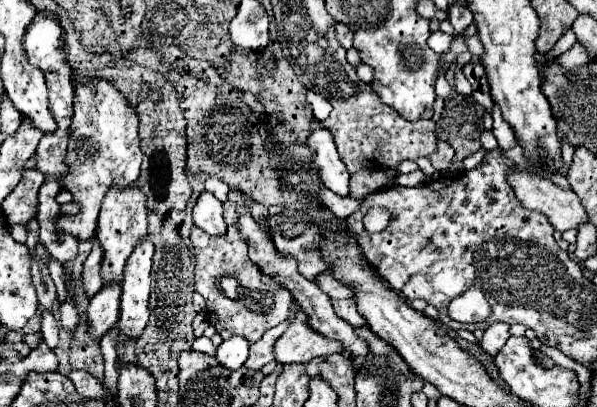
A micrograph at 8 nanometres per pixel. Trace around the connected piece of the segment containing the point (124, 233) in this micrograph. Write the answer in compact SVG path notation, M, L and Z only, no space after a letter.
M112 187L102 201L102 211L98 217L98 231L96 231L96 237L104 251L102 267L100 267L104 285L110 285L110 283L122 285L122 273L124 273L126 261L132 255L132 251L136 249L138 241L142 241L142 237L146 237L146 227L148 227L148 223L146 223L144 193L138 187L126 187L126 189Z

